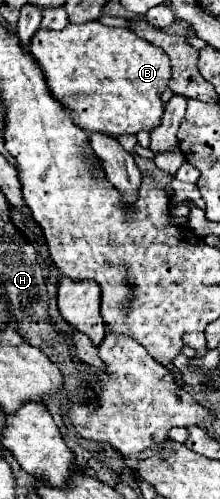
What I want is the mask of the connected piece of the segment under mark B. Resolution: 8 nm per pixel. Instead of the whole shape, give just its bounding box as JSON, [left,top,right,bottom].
[28,20,170,136]

